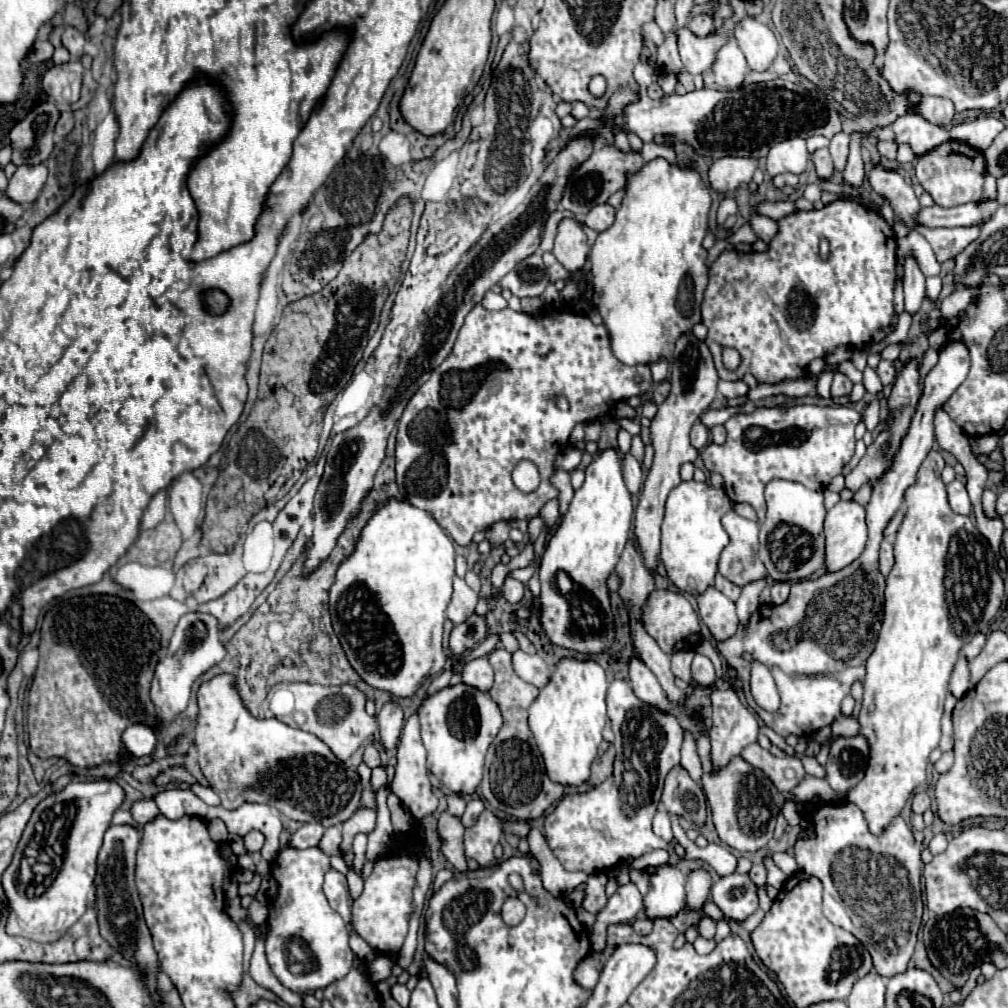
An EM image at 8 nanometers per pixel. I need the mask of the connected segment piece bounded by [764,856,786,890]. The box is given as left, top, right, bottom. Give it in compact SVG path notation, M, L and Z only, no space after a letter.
M766 856L764 858L764 864L766 864L766 870L768 870L768 884L774 886L776 890L780 890L782 884L784 884L784 880L786 880L786 874L774 864L772 856Z

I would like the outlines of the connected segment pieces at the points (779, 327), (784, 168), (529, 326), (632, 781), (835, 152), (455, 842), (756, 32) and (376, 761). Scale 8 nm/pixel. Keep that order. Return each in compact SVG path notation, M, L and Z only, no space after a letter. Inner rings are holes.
M834 200L830 204L826 204L820 210L796 210L784 218L778 220L778 232L776 236L768 242L768 250L766 252L722 252L718 256L718 260L712 264L710 268L710 284L704 292L704 300L702 300L702 322L708 328L708 336L706 336L706 344L714 356L714 364L716 364L716 372L722 380L740 380L746 372L750 372L758 382L768 382L768 384L776 384L788 378L800 378L808 372L808 362L814 358L824 358L826 354L830 354L834 348L838 346L854 346L860 348L862 344L866 344L870 340L870 334L882 326L890 324L890 318L894 314L894 282L896 282L896 234L892 230L892 226L874 210L864 208L852 200ZM826 238L830 242L830 254L824 260L820 256L820 240ZM722 348L736 348L742 356L742 364L730 372L724 368L722 364Z
M788 138L774 144L766 158L766 170L770 176L778 176L784 172L800 174L806 170L808 150L804 138Z
M476 304L466 320L464 326L458 332L456 344L450 352L450 356L432 372L430 380L426 384L422 384L416 394L410 398L402 418L398 420L398 442L396 442L396 482L398 482L398 490L400 490L400 498L410 500L414 506L418 508L426 508L428 512L434 512L434 518L438 520L438 524L442 524L442 528L452 536L452 540L456 540L460 546L466 546L472 542L474 532L478 530L486 530L492 524L500 522L500 520L530 520L534 516L538 516L538 510L552 498L556 498L556 488L552 488L552 484L548 482L548 476L554 472L554 458L560 450L564 450L568 446L568 436L574 430L576 424L586 424L592 420L600 420L606 414L610 414L610 410L616 406L618 400L626 400L630 396L636 394L644 394L648 388L652 386L652 372L648 364L636 364L636 366L626 366L622 364L610 348L610 336L604 324L594 324L590 320L590 316L582 314L582 312L568 312L568 310L546 310L540 314L526 314L526 312L516 312L512 308L504 308L498 312L488 312L484 310L480 304ZM642 374L644 382L642 384L634 384L634 376ZM552 396L566 396L570 402L570 410L562 412L554 406ZM528 460L532 464L538 466L540 472L540 486L534 492L520 492L514 482L512 482L512 470L516 468L518 462Z
M626 680L610 682L606 702L608 702L608 718L612 722L612 730L616 736L614 738L614 750L616 750L614 774L588 792L564 796L558 802L558 806L544 818L544 836L554 856L560 860L560 864L566 870L582 870L586 874L606 872L606 868L616 866L626 856L638 858L656 848L668 848L668 842L664 842L652 832L652 818L658 810L666 772L680 762L680 746L684 736L682 726L670 712L664 712L656 706L642 702Z
M840 132L830 140L830 154L832 154L832 160L834 160L834 168L844 170L846 156L848 156L848 134Z
M448 810L442 812L438 820L438 834L442 840L442 852L448 858L448 862L454 864L458 872L466 870L466 856L462 848L462 836L464 836L464 826L458 816L450 814Z
M746 16L736 24L734 36L752 70L762 72L770 68L772 60L778 54L778 40L766 24L760 24L752 16Z
M370 742L368 746L366 746L366 750L364 750L364 762L370 766L370 768L376 768L376 766L380 766L382 764L382 760L380 760L380 750Z

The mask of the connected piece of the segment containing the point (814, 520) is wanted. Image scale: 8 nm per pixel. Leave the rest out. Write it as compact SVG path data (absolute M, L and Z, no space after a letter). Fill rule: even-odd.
M772 480L766 484L768 512L760 524L760 550L768 574L774 580L804 580L824 566L824 492L810 490L800 482Z

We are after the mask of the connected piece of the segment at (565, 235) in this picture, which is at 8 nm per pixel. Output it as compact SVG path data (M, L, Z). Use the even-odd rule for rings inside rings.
M564 218L558 224L558 234L556 234L552 252L558 258L558 262L570 272L576 272L584 266L590 254L590 246L580 220Z

